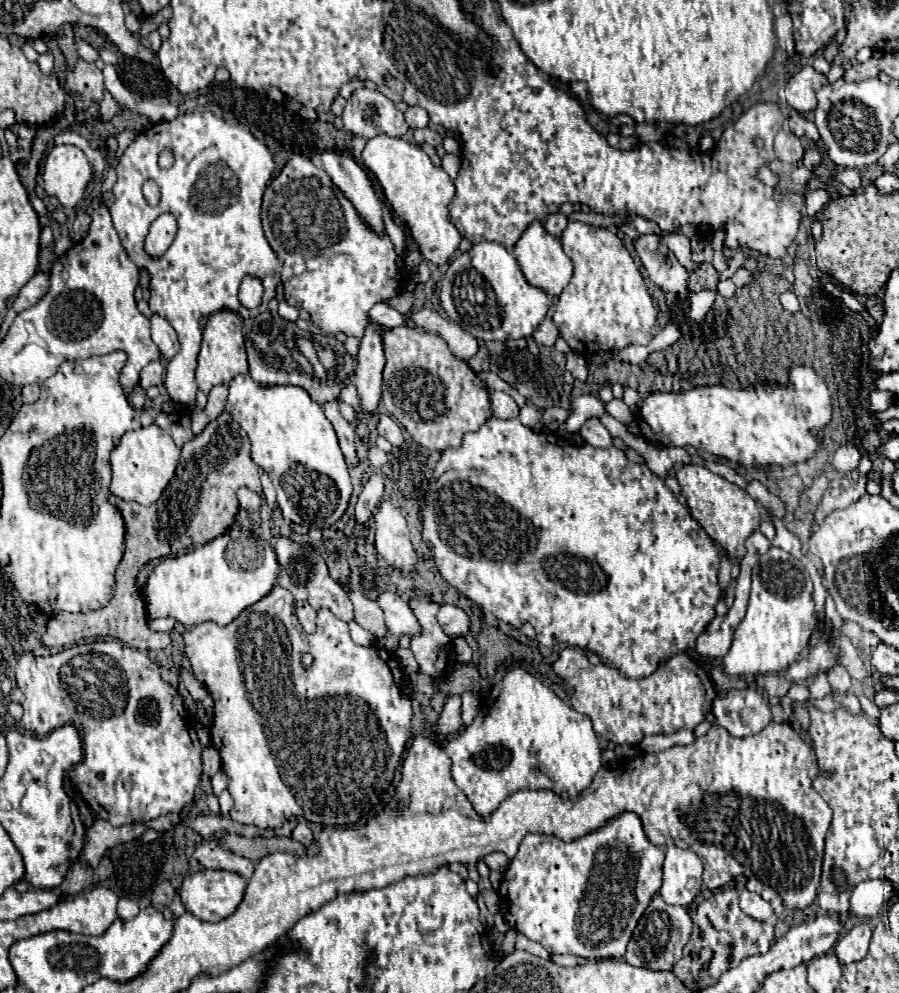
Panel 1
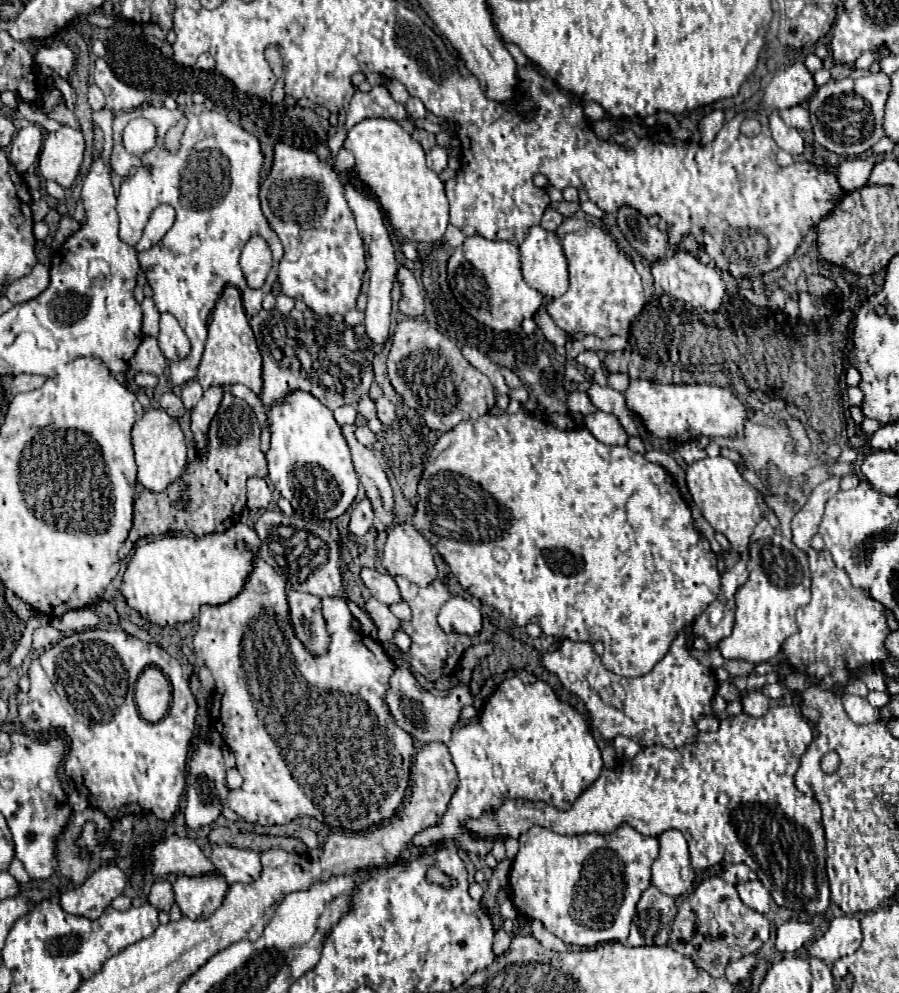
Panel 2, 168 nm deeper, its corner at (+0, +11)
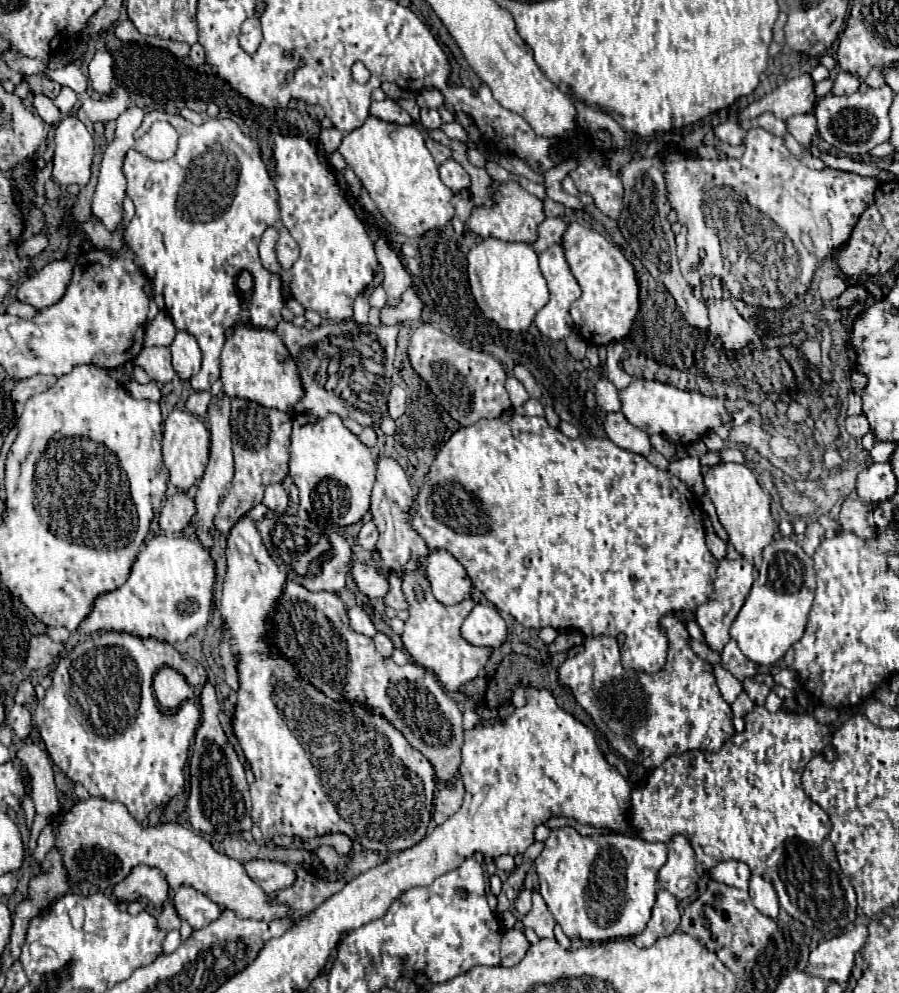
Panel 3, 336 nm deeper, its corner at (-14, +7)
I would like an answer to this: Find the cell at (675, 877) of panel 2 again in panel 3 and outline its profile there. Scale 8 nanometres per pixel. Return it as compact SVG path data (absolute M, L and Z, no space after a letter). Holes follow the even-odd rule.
M678 834L668 842L668 860L658 872L658 884L678 900L688 898L696 890L696 860L686 836Z

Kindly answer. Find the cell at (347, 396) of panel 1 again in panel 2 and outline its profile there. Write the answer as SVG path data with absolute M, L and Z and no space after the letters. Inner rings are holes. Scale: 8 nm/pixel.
M362 396L362 398L360 398L360 402L358 402L358 412L360 412L366 420L370 420L370 418L374 418L374 416L376 416L374 402L370 400L370 396Z

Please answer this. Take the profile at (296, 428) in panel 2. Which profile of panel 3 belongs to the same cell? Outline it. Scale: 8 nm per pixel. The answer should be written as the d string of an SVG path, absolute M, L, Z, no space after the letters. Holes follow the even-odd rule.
M300 414L294 418L294 428L292 428L290 476L300 490L300 508L306 510L312 520L334 526L350 526L362 520L362 516L370 508L370 492L376 476L376 460L368 450L368 446L364 446L358 440L358 436L354 436L348 428L344 428L342 420L336 414L318 418L318 422L306 414Z

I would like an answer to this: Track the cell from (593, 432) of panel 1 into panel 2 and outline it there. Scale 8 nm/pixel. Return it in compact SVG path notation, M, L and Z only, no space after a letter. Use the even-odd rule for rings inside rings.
M594 412L590 416L584 418L586 428L594 434L596 440L604 442L604 444L618 444L624 446L628 440L628 434L624 432L624 428L620 426L618 418L606 412Z

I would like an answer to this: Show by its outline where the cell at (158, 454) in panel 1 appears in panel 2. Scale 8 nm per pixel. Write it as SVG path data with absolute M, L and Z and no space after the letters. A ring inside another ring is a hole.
M150 408L132 428L132 446L138 466L138 484L150 492L162 492L170 482L174 482L186 468L186 442L176 418L168 416L164 410Z

